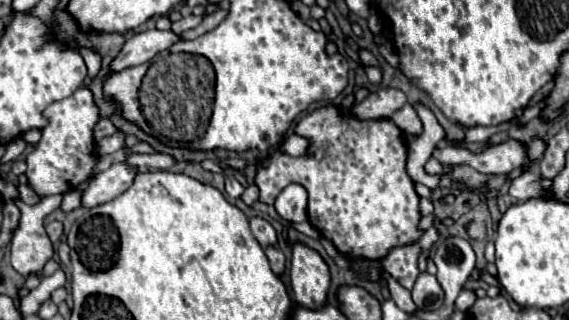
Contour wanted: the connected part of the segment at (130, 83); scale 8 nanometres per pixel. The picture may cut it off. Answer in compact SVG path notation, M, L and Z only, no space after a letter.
M137 65L121 73L113 73L103 85L103 95L119 105L119 113L123 119L135 123L147 134L162 138L161 135L153 132L139 111L139 85L147 69L149 65Z

